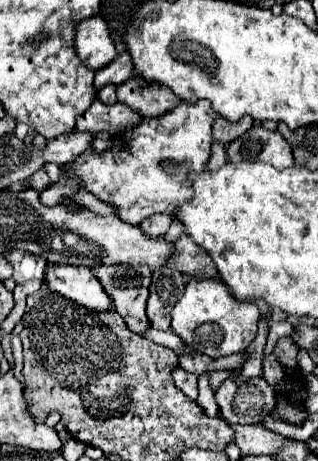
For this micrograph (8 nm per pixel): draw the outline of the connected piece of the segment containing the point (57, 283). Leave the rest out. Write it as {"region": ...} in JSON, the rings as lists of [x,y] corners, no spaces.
{"region":[[[50,266],[44,274],[44,282],[50,290],[70,298],[90,310],[110,310],[110,298],[102,290],[102,284],[94,278],[86,266]]]}

